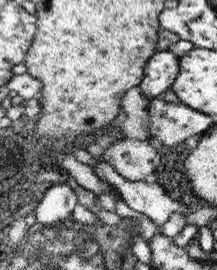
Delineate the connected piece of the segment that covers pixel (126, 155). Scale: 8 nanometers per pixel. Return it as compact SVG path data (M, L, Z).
M128 137L112 142L102 157L128 181L149 181L160 162L158 150L148 140L138 141Z

